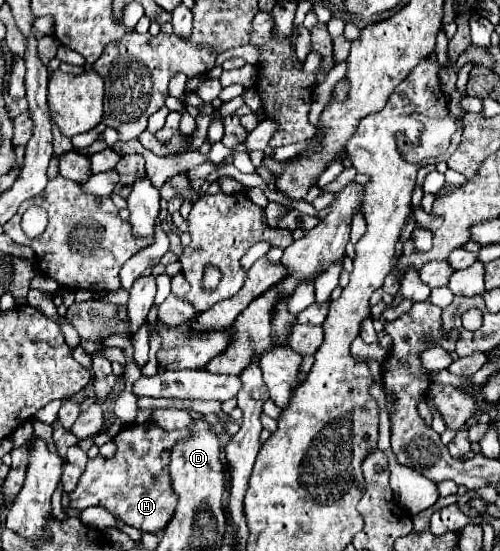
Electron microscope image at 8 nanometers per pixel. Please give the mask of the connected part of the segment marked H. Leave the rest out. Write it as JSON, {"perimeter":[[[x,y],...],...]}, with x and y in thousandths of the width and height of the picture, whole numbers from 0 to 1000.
{"perimeter":[[[262,768],[242,779],[230,793],[234,822],[222,833],[206,833],[194,826],[174,837],[174,851],[154,877],[154,887],[138,895],[138,909],[146,924],[170,924],[182,917],[206,917],[230,938],[242,938],[254,953],[266,953],[282,964],[314,967],[322,964],[354,917],[354,902],[342,887],[338,869],[338,822],[354,797],[378,789],[378,779],[358,779],[346,786],[330,786],[318,775],[290,775],[306,768]]]}

